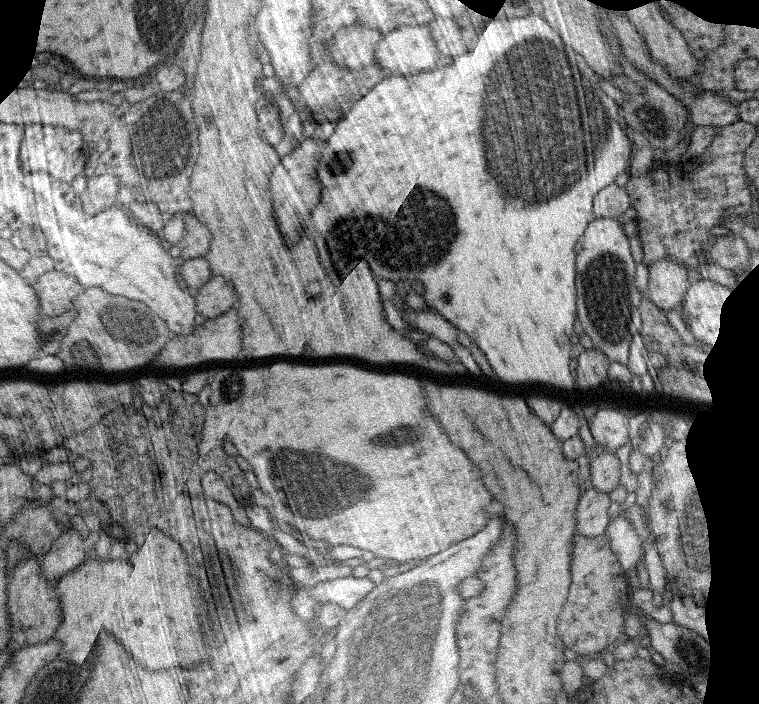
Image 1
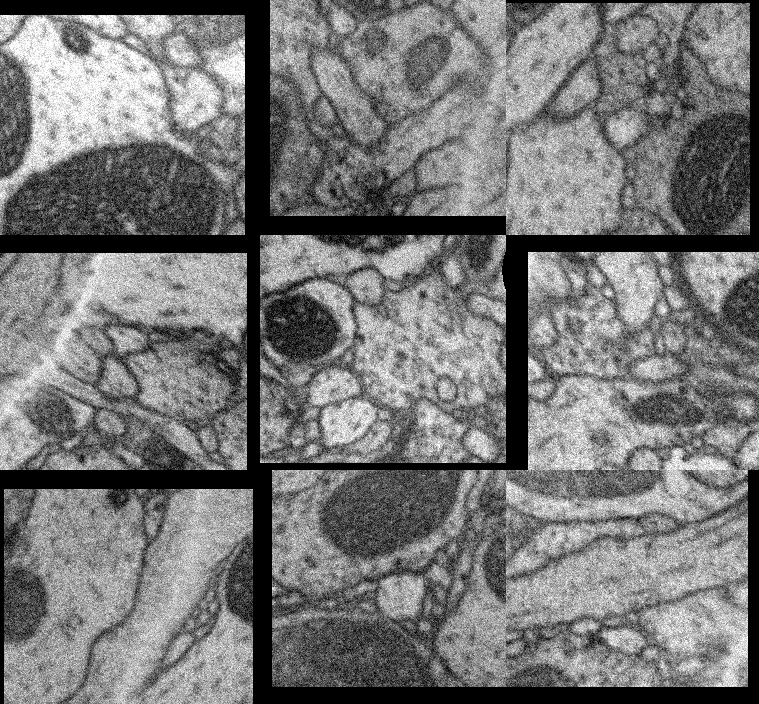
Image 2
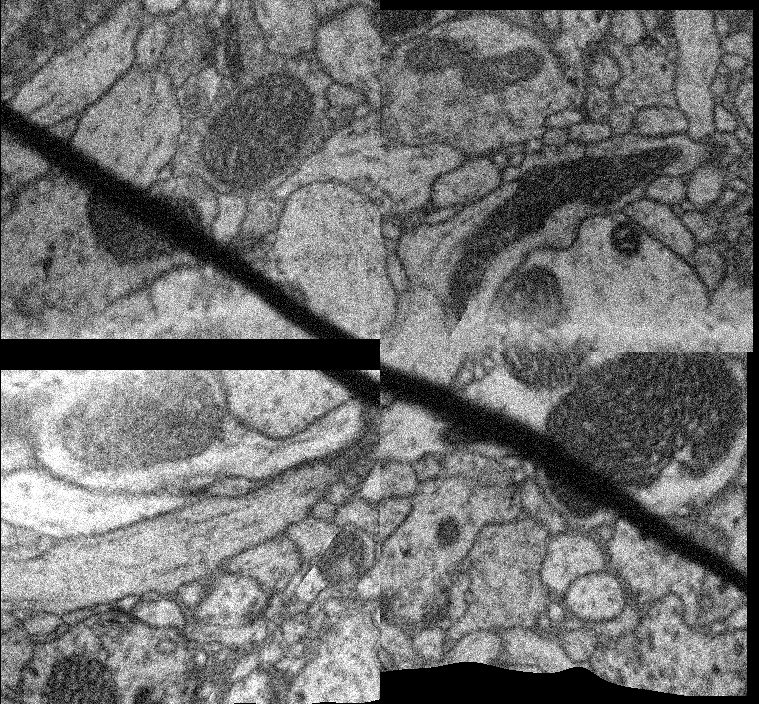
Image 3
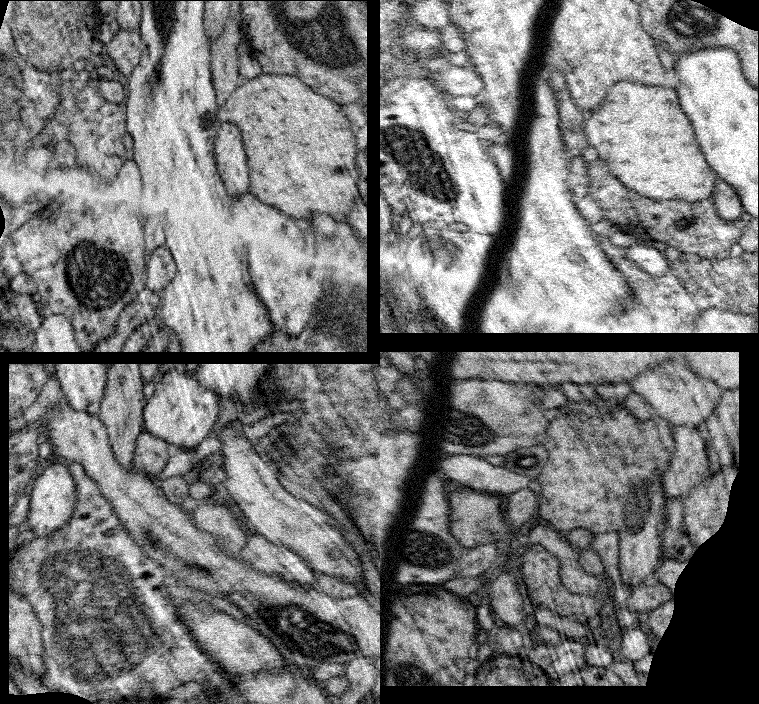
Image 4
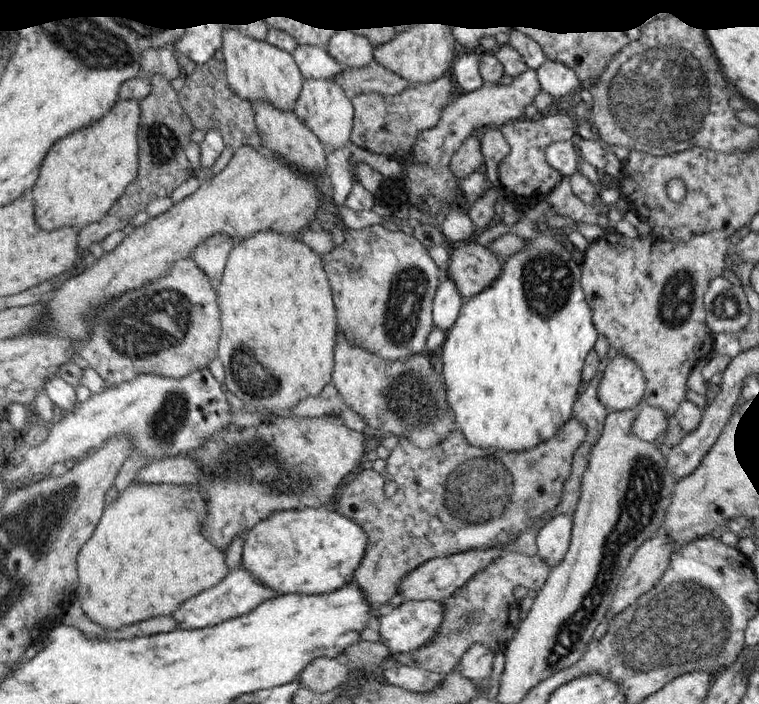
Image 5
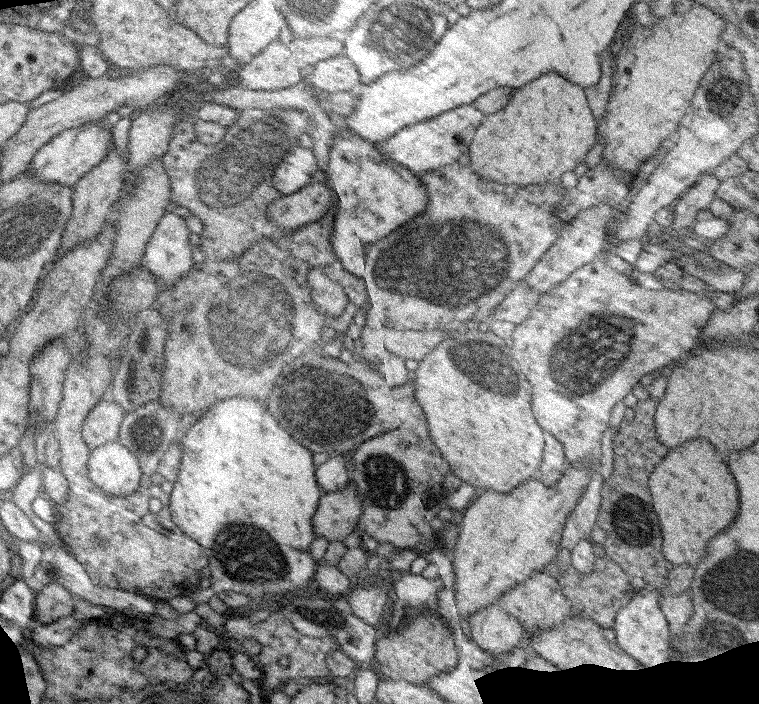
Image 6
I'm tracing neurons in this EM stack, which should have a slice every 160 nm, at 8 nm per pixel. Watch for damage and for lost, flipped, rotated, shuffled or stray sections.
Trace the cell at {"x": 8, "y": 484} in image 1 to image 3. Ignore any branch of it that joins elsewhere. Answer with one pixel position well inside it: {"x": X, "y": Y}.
{"x": 202, "y": 0}

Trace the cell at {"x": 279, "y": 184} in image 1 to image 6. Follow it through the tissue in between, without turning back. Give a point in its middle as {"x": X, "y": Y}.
{"x": 113, "y": 470}

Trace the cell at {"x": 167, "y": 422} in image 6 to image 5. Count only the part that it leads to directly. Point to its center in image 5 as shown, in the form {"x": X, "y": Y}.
{"x": 588, "y": 408}

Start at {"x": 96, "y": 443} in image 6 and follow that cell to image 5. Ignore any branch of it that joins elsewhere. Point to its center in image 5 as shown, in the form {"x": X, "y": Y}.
{"x": 652, "y": 425}

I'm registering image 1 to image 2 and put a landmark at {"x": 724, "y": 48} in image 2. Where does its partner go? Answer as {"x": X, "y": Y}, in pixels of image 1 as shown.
{"x": 37, "y": 407}

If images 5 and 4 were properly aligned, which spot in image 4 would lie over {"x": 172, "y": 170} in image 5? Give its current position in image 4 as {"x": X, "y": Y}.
{"x": 649, "y": 230}

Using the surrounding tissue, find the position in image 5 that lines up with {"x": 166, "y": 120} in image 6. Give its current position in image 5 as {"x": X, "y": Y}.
{"x": 506, "y": 697}

